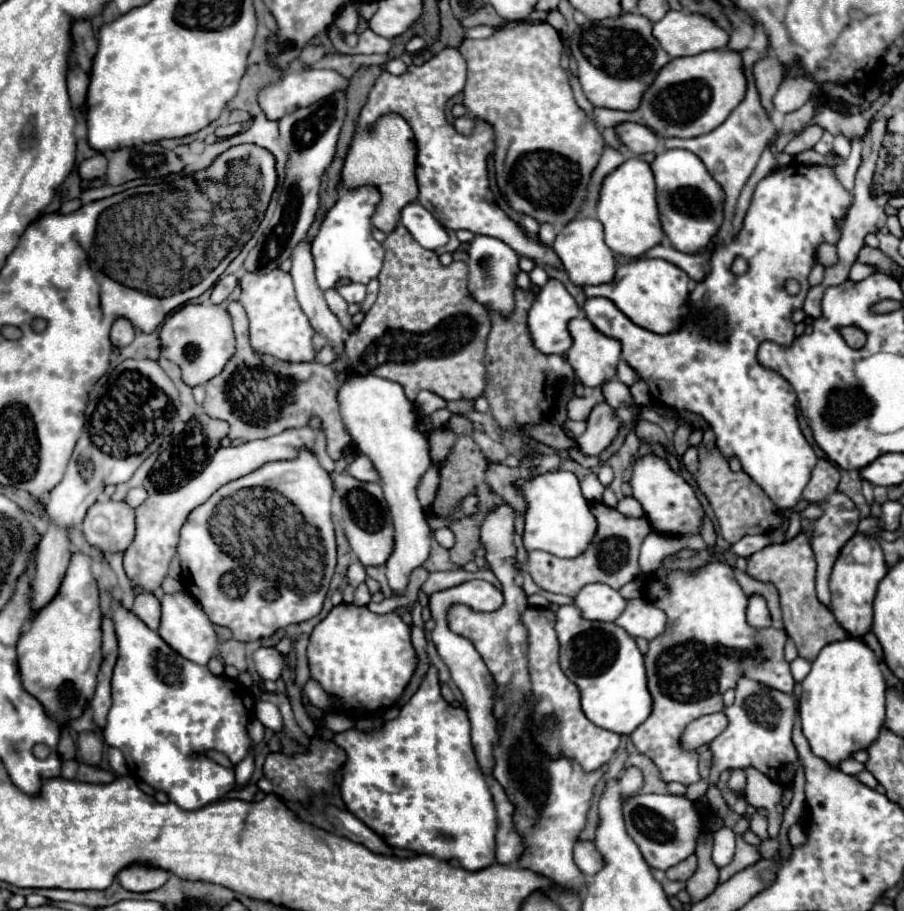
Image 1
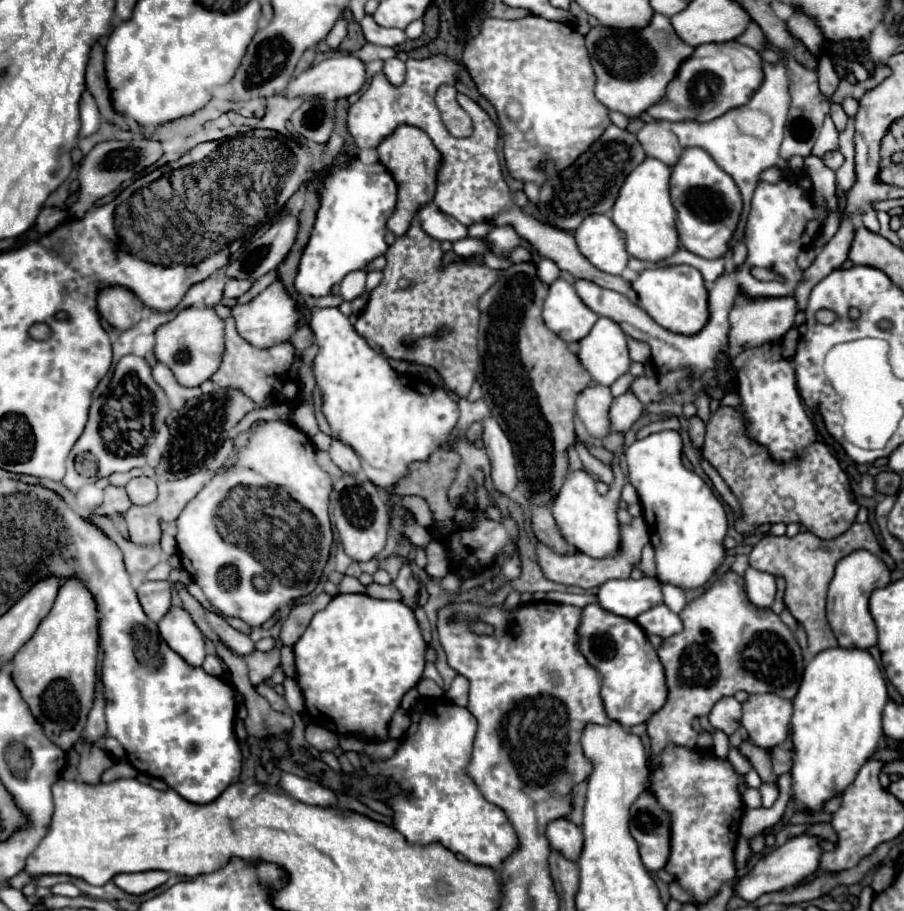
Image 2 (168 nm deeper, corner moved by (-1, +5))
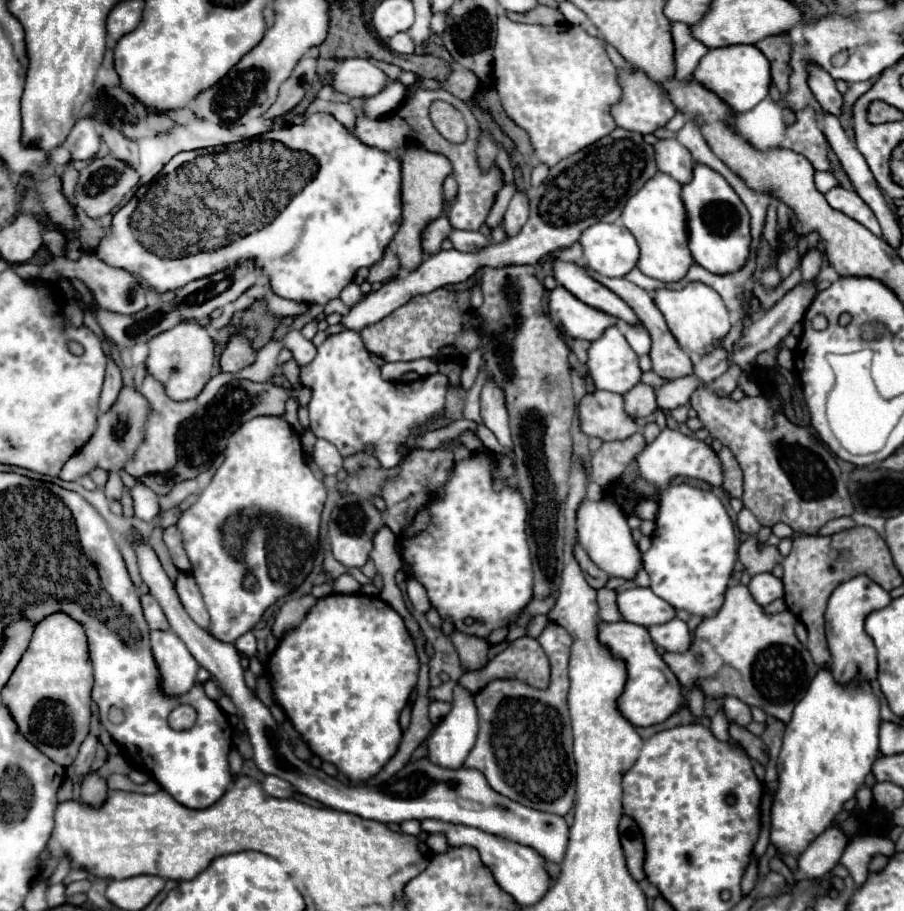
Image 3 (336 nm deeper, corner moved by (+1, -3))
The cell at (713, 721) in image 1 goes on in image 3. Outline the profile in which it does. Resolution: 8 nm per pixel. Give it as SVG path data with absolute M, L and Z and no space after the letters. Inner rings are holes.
M726 697L722 709L724 709L724 715L728 717L728 721L732 721L732 723L738 723L738 725L746 727L752 721L750 707L736 697Z

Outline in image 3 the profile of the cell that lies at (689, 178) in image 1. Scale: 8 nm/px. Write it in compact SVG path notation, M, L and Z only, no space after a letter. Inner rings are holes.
M694 163L692 179L682 185L680 197L686 209L688 247L694 261L718 275L740 269L750 247L750 215L730 183L708 165Z

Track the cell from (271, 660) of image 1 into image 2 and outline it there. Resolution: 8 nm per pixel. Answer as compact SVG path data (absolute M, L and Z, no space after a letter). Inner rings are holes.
M206 609L206 621L208 621L210 629L220 637L220 641L222 641L232 653L248 655L248 653L254 651L254 641L252 641L248 635L232 629L222 615L212 613L212 611Z

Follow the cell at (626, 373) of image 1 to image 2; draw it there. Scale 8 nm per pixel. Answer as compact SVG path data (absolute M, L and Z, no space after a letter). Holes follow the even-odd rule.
M628 339L628 349L632 361L640 361L640 363L650 361L650 347L646 347L646 343L638 343L638 339Z

